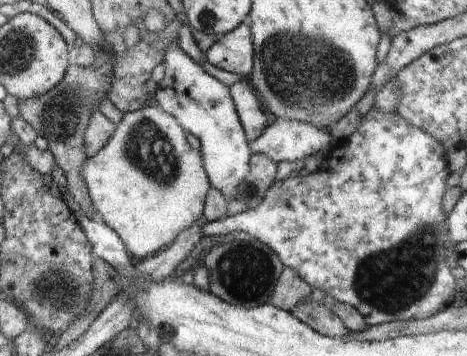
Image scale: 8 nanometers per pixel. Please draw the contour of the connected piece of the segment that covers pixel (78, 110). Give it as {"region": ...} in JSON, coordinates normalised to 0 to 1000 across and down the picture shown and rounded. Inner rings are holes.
{"region":[[[154,180],[139,216],[116,250],[84,275],[39,275],[41,326],[77,365],[81,382],[99,388],[105,402],[103,421],[111,427],[118,455],[139,486],[143,534],[150,548],[156,548],[176,593],[197,615],[212,610],[176,492],[176,466],[188,444],[184,362],[193,351],[195,323],[210,312],[212,295],[238,253],[244,222],[240,205],[223,205],[201,183],[171,188]]]}

